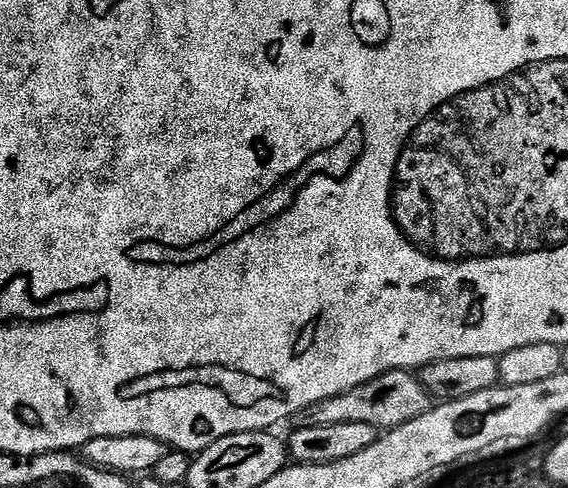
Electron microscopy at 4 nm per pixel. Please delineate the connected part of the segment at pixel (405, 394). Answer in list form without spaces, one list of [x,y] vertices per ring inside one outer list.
[[[386,371],[365,385],[357,385],[357,389],[349,389],[337,397],[326,398],[317,405],[299,411],[293,423],[296,428],[312,428],[314,425],[345,425],[349,421],[361,421],[380,429],[390,429],[413,421],[413,417],[421,417],[421,413],[431,410],[432,406],[433,400],[423,388],[418,374],[411,371]]]

